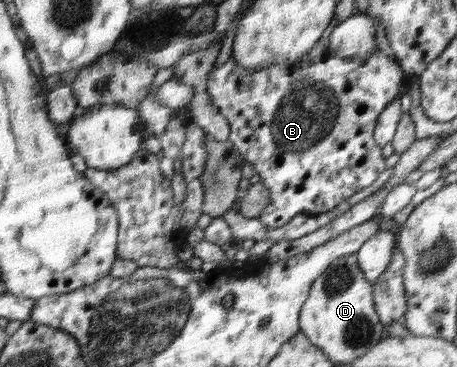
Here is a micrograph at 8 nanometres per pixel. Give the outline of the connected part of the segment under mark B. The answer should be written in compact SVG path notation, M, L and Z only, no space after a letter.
M322 37L308 53L307 76L301 80L301 106L294 62L251 72L251 69L230 58L208 75L207 92L213 105L219 108L230 125L228 139L239 151L240 157L253 164L261 183L269 188L271 200L261 210L258 219L271 230L289 224L297 216L327 213L343 200L345 202L353 194L373 184L385 170L381 147L373 142L373 130L381 114L399 99L399 88L403 86L403 68L399 59L395 55L389 57L383 54L378 48L365 59L324 57L328 47L329 38Z

